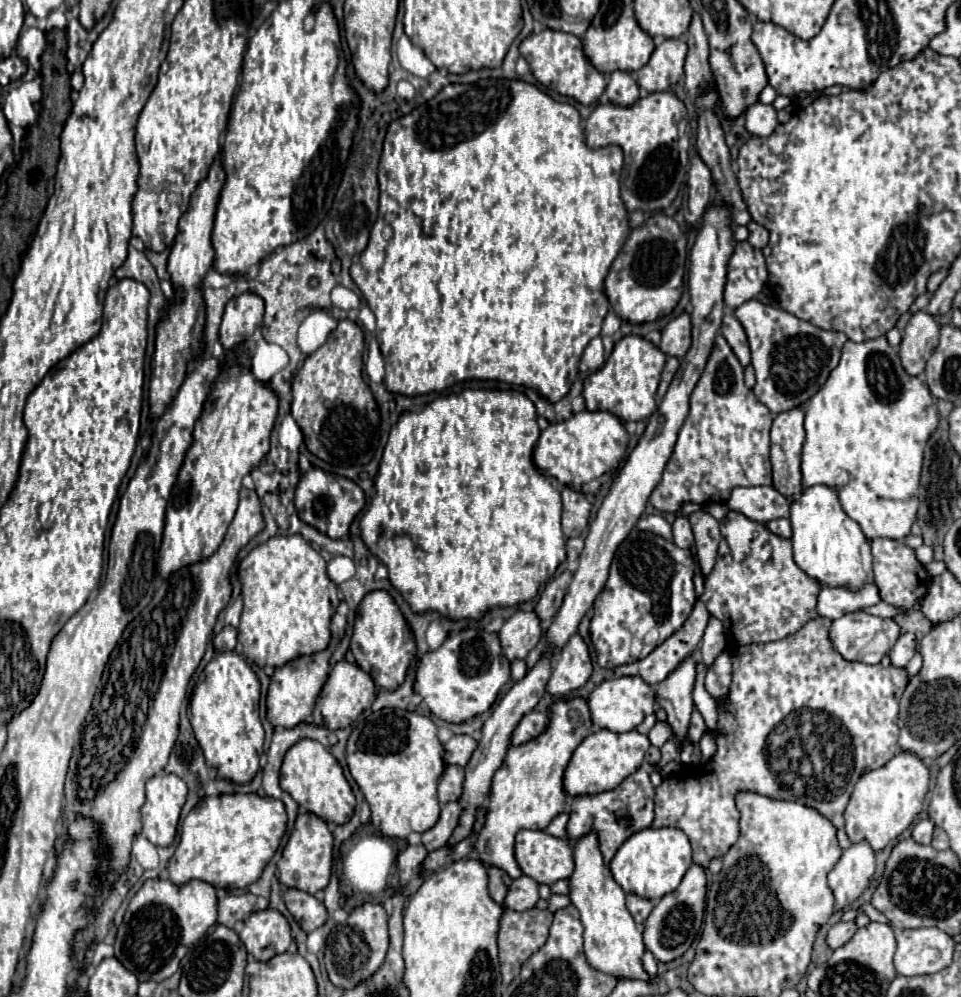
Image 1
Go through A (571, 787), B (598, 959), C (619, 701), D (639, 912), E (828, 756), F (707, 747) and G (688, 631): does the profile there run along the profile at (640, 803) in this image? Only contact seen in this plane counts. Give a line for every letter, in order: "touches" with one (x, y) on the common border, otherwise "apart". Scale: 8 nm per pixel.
A: touches (612, 787)
B: touches (598, 844)
C: apart
D: apart
E: touches (654, 806)
F: apart
G: apart

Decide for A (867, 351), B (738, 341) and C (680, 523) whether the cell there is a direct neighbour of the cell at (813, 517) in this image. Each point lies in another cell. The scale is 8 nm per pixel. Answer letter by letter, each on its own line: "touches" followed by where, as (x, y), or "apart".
A: touches (841, 507)
B: apart
C: apart

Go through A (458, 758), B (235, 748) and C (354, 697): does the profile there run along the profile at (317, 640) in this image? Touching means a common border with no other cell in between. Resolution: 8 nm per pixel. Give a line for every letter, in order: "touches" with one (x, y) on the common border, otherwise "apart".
A: apart
B: touches (244, 657)
C: apart

